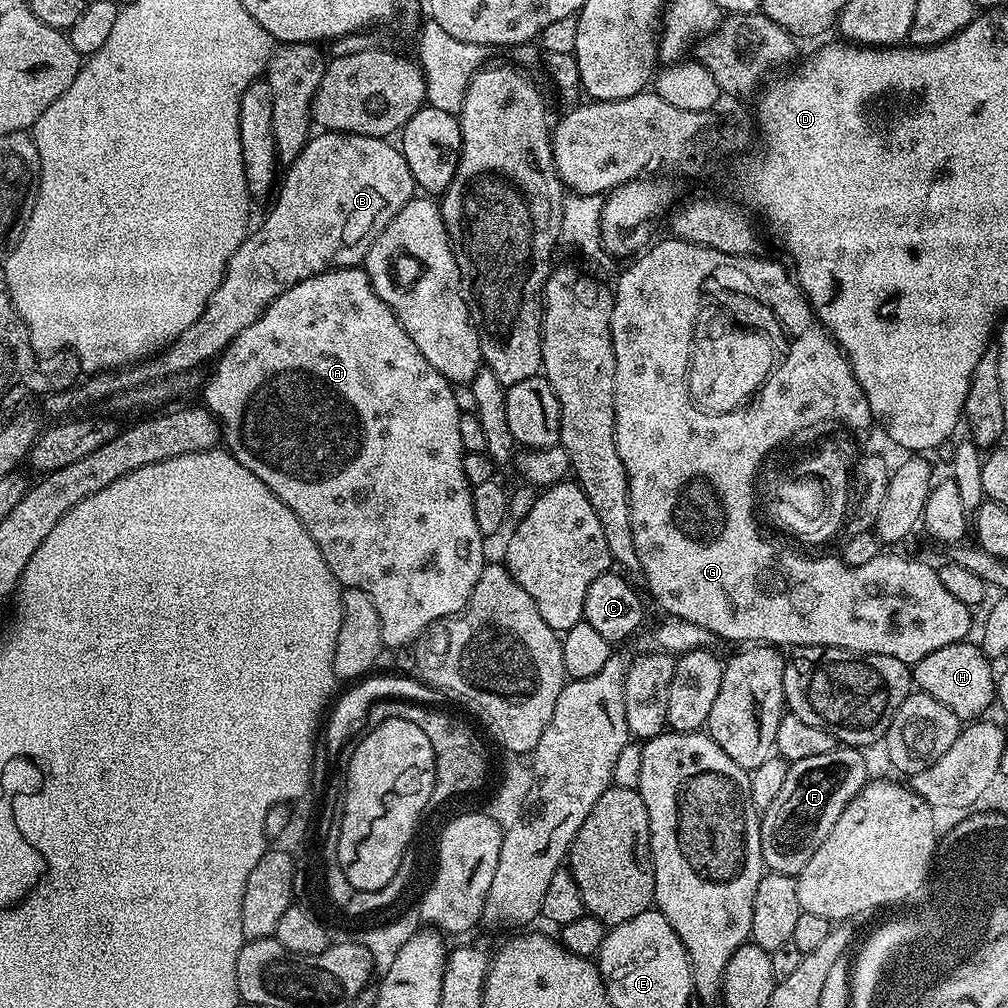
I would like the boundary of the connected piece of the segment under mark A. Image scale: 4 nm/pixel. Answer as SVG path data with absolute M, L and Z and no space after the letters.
M363 267L336 268L290 286L286 294L277 298L260 315L258 322L246 326L246 330L242 330L242 334L230 342L228 348L220 353L214 367L216 372L210 373L204 384L202 404L219 420L227 451L242 466L246 466L250 474L262 478L262 482L266 482L268 489L283 504L290 506L302 526L306 526L310 538L314 538L318 550L322 550L322 558L326 558L326 566L330 566L339 584L345 589L362 590L373 600L381 622L381 642L385 649L403 649L419 640L420 635L437 620L446 620L463 612L486 563L486 540L480 535L478 521L474 518L472 485L464 473L466 453L462 446L462 434L458 434L462 413L458 402L454 402L453 385L438 374L438 370L434 370L426 358L422 358L422 350L410 342L410 334L406 334L390 306L386 306L384 299L374 290Z

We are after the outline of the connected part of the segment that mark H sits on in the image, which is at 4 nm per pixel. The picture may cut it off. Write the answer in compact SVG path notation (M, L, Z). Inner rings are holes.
M961 642L942 646L942 650L934 650L926 654L912 668L912 679L915 687L921 692L930 694L946 706L961 722L972 722L988 707L993 707L996 700L997 677L992 676L989 657L985 656L983 648L972 642Z

